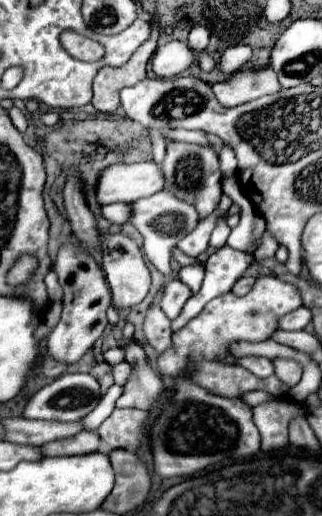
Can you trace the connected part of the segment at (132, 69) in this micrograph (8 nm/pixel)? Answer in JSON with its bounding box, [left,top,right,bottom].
[93,25,157,111]

